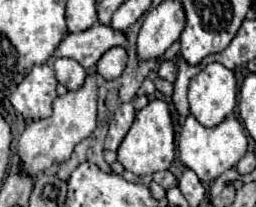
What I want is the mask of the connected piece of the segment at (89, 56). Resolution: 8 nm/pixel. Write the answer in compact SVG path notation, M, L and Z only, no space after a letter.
M95 23L87 31L69 33L59 43L53 57L69 57L69 59L79 61L85 69L93 69L105 51L109 51L111 47L123 45L123 43L125 43L123 33L117 33L107 25Z

